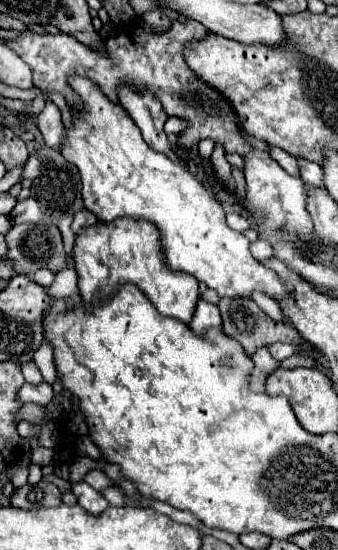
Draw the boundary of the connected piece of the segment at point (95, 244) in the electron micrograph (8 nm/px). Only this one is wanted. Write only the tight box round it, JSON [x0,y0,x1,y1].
[73,218,199,324]

